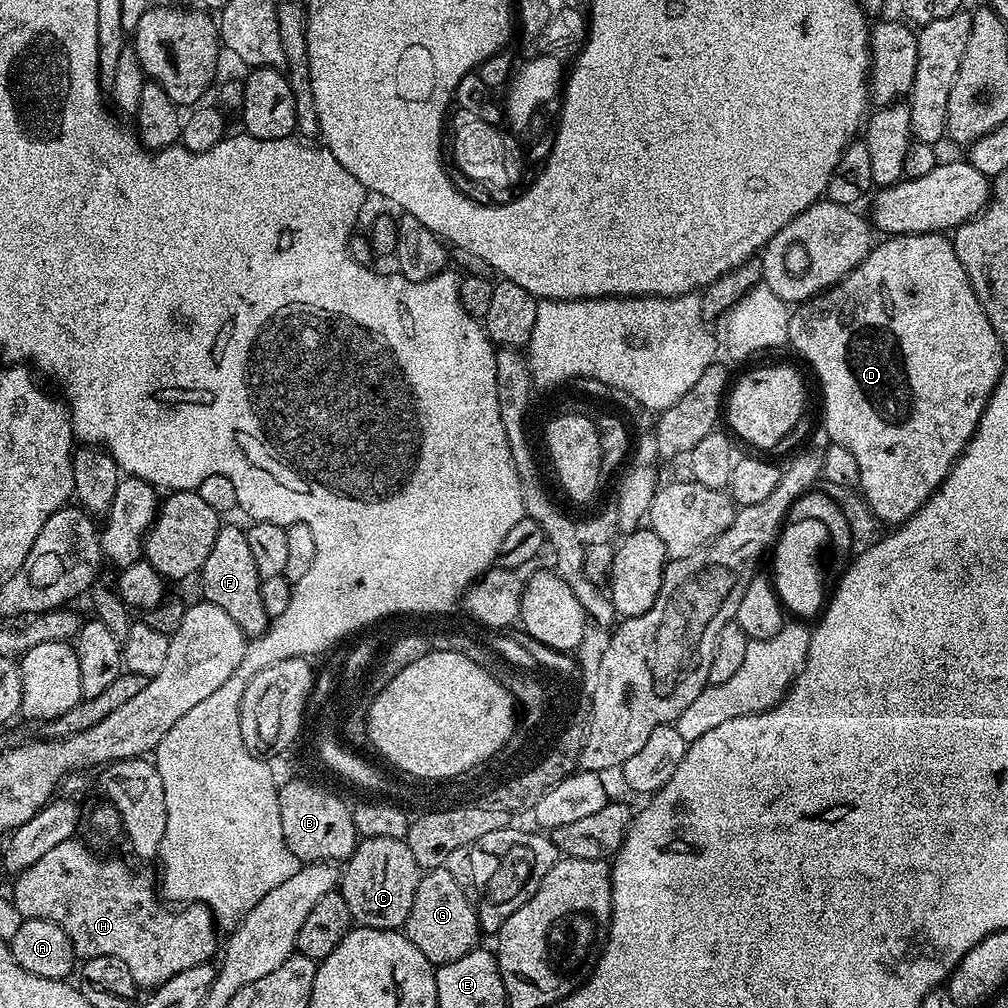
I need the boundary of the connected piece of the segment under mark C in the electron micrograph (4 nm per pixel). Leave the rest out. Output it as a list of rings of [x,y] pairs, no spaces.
[[[363,838],[343,865],[338,891],[346,898],[346,906],[350,910],[353,921],[365,928],[403,929],[406,918],[410,914],[410,906],[414,906],[414,894],[418,890],[418,882],[422,875],[420,863],[410,854],[407,839]]]

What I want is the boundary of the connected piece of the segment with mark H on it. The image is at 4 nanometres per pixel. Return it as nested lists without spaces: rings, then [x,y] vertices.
[[[80,838],[59,843],[12,882],[10,899],[21,918],[54,922],[70,938],[77,957],[84,960],[109,956],[126,962],[130,974],[134,974],[137,989],[155,990],[174,978],[174,974],[182,974],[182,970],[190,970],[190,966],[207,964],[215,952],[217,955],[218,921],[211,908],[204,904],[189,904],[176,910],[180,912],[171,912],[168,909],[171,907],[158,895],[153,881],[151,884],[146,877],[135,876],[120,860],[103,860],[95,856]]]

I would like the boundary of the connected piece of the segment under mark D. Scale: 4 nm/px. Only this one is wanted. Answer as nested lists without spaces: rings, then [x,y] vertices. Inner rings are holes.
[[[923,232],[909,236],[888,236],[881,240],[884,241],[873,246],[870,254],[866,254],[863,262],[850,270],[850,274],[843,276],[837,284],[829,286],[825,292],[803,301],[791,313],[787,343],[796,347],[797,354],[816,371],[816,376],[820,379],[820,388],[824,391],[824,428],[828,431],[827,439],[838,446],[846,446],[846,450],[854,454],[860,475],[858,491],[881,525],[899,526],[936,493],[937,486],[948,477],[948,471],[964,452],[965,446],[971,442],[988,399],[992,397],[992,391],[998,386],[1000,375],[1006,366],[1006,348],[1000,343],[998,334],[994,334],[994,326],[990,326],[990,318],[986,318],[986,310],[982,310],[982,302],[978,302],[974,286],[970,286],[970,278],[966,270],[962,270],[962,262],[958,262],[958,254],[947,235]]]

